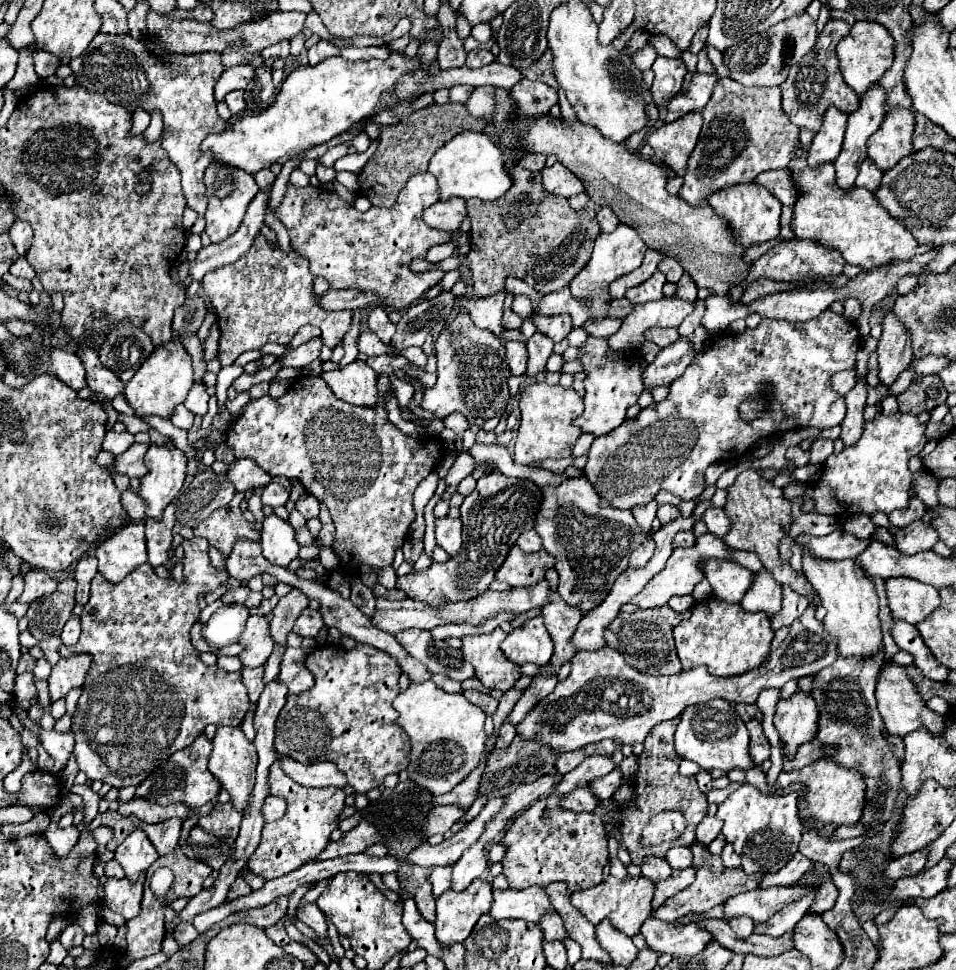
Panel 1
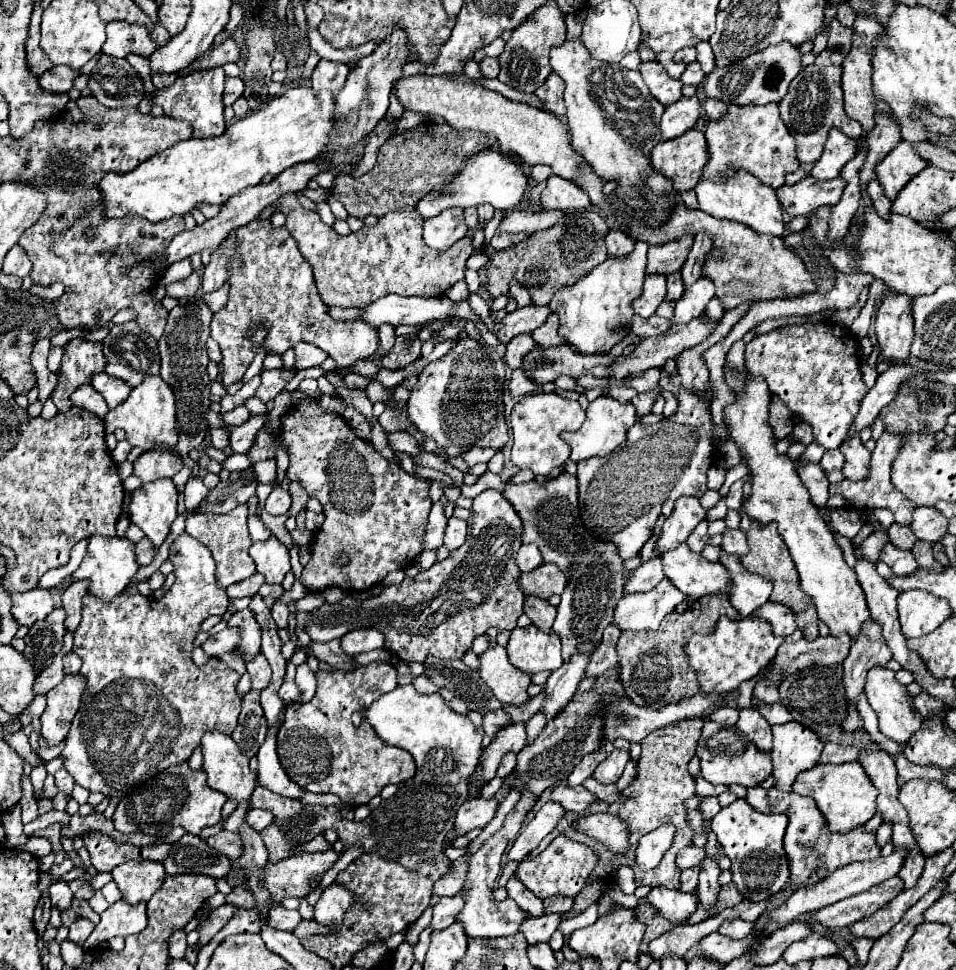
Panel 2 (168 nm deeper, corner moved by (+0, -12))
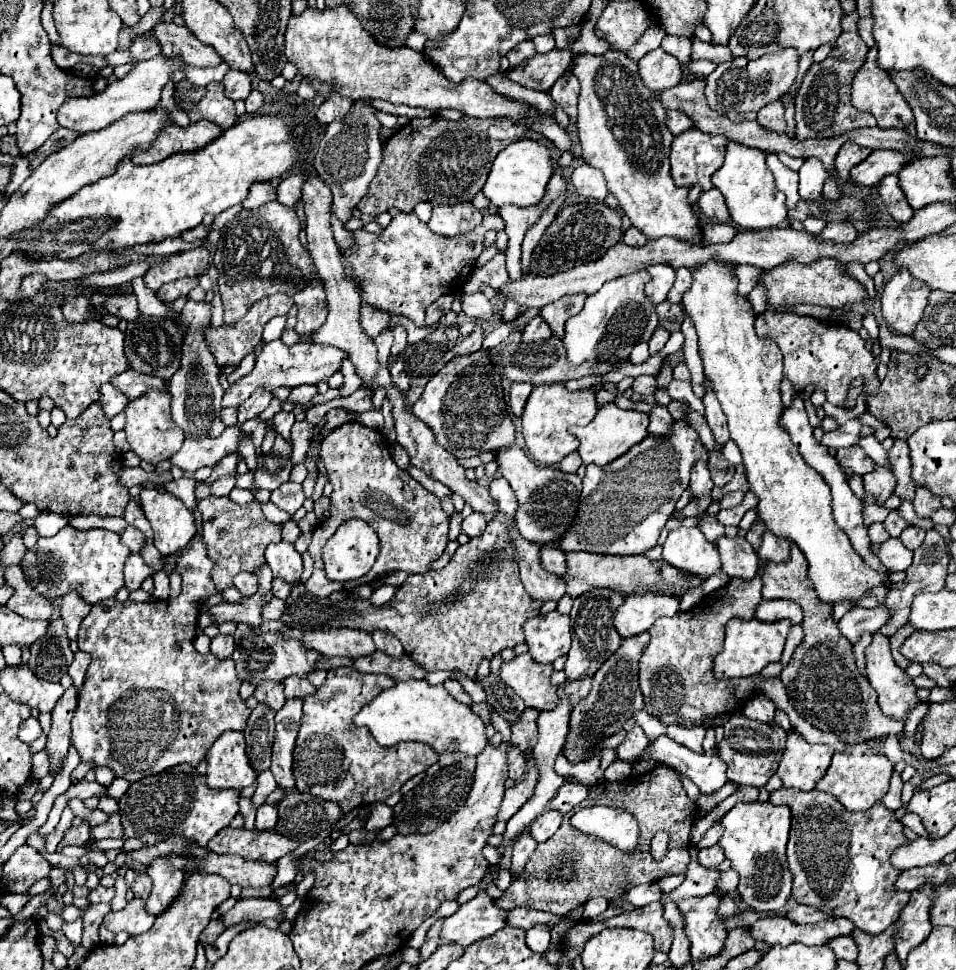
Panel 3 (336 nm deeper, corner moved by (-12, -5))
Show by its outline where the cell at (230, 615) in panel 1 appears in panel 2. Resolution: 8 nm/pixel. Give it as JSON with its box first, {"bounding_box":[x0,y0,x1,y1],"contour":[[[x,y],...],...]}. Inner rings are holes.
{"bounding_box":[203,627,241,657],"contour":[[[227,627],[215,635],[211,635],[205,643],[203,643],[203,651],[209,655],[209,657],[219,657],[227,651],[235,651],[239,647],[239,641],[241,641],[241,633],[239,629],[233,629],[233,627]]]}

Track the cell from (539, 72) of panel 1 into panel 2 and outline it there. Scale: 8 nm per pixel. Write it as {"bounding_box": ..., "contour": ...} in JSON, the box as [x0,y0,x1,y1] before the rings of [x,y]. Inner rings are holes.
{"bounding_box":[535,73,565,117],"contour":[[[551,73],[547,81],[535,91],[539,101],[547,111],[551,111],[557,117],[565,115],[565,105],[563,105],[563,79],[557,73]]]}

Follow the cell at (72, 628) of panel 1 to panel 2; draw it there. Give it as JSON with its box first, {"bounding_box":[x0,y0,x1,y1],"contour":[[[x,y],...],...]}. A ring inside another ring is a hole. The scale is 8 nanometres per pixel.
{"bounding_box":[63,651,81,673],"contour":[[[69,651],[65,657],[63,657],[63,665],[65,665],[65,673],[79,673],[81,669],[81,657],[75,655],[73,651]]]}

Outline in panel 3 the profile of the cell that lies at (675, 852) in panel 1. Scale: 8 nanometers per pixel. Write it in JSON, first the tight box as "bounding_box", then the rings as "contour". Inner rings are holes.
{"bounding_box":[697,822,723,848],"contour":[[[715,822],[715,824],[703,834],[703,838],[697,842],[697,848],[709,848],[709,846],[715,846],[715,844],[719,842],[721,834],[723,834],[723,826],[721,826],[721,822]]]}

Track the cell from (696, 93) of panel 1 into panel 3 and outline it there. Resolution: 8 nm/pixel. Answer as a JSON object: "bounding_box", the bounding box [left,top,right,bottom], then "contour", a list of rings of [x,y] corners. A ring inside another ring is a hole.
{"bounding_box":[665,110,693,136],"contour":[[[669,110],[667,112],[667,120],[665,120],[665,126],[671,130],[673,136],[685,132],[685,130],[691,130],[693,128],[693,122],[689,116],[685,116],[683,112],[677,112],[677,110]]]}

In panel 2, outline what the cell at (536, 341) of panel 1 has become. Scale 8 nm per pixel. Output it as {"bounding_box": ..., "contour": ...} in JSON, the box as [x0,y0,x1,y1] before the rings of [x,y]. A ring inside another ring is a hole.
{"bounding_box":[509,369,539,397],"contour":[[[523,369],[513,371],[511,375],[511,383],[509,383],[509,391],[513,397],[523,397],[523,395],[531,395],[539,389],[539,385],[535,385],[535,381],[527,381],[527,377],[523,377]]]}

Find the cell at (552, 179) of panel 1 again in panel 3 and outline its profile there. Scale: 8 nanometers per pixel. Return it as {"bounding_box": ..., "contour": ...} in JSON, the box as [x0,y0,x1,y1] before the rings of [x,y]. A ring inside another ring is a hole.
{"bounding_box":[571,164,607,200],"contour":[[[579,164],[573,170],[571,184],[585,198],[591,196],[595,200],[605,200],[605,196],[607,196],[607,186],[605,186],[603,172],[599,172],[597,168],[593,168],[589,164]]]}

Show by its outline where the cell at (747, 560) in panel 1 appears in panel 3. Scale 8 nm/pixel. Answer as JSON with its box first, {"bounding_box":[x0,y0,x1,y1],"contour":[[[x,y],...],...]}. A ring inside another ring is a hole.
{"bounding_box":[697,516,725,542],"contour":[[[701,516],[697,522],[697,528],[705,534],[707,540],[715,542],[715,538],[725,534],[725,526],[715,518],[715,516]]]}

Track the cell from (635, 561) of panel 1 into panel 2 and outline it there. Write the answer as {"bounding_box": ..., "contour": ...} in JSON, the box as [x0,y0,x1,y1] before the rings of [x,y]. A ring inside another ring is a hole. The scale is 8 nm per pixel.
{"bounding_box":[655,497,705,555],"contour":[[[681,497],[679,501],[675,501],[675,511],[663,523],[661,535],[655,543],[655,555],[663,553],[663,549],[675,549],[675,545],[685,543],[689,533],[701,519],[705,519],[705,509],[699,505],[697,499]]]}

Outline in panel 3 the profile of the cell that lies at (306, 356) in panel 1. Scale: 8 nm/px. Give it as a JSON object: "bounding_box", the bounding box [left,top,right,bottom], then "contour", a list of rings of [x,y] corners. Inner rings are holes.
{"bounding_box":[237,388,273,424],"contour":[[[261,388],[261,390],[255,390],[255,392],[239,406],[239,412],[237,412],[239,424],[243,424],[243,422],[247,422],[247,420],[251,420],[251,418],[255,418],[255,416],[259,416],[259,414],[269,406],[271,400],[273,400],[271,392],[265,392],[263,388]]]}

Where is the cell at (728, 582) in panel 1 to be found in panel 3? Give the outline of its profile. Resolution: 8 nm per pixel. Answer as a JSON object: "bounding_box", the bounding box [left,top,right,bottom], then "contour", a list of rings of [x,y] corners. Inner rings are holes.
{"bounding_box":[663,528,721,580],"contour":[[[675,528],[663,544],[663,560],[707,580],[721,570],[717,548],[697,528]]]}

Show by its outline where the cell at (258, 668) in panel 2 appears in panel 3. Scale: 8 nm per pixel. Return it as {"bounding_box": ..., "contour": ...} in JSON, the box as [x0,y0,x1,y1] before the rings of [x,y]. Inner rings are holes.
{"bounding_box":[253,682,285,710],"contour":[[[261,682],[259,688],[253,694],[257,698],[257,702],[267,704],[271,710],[281,710],[285,704],[285,696],[283,696],[283,684],[281,682]]]}

